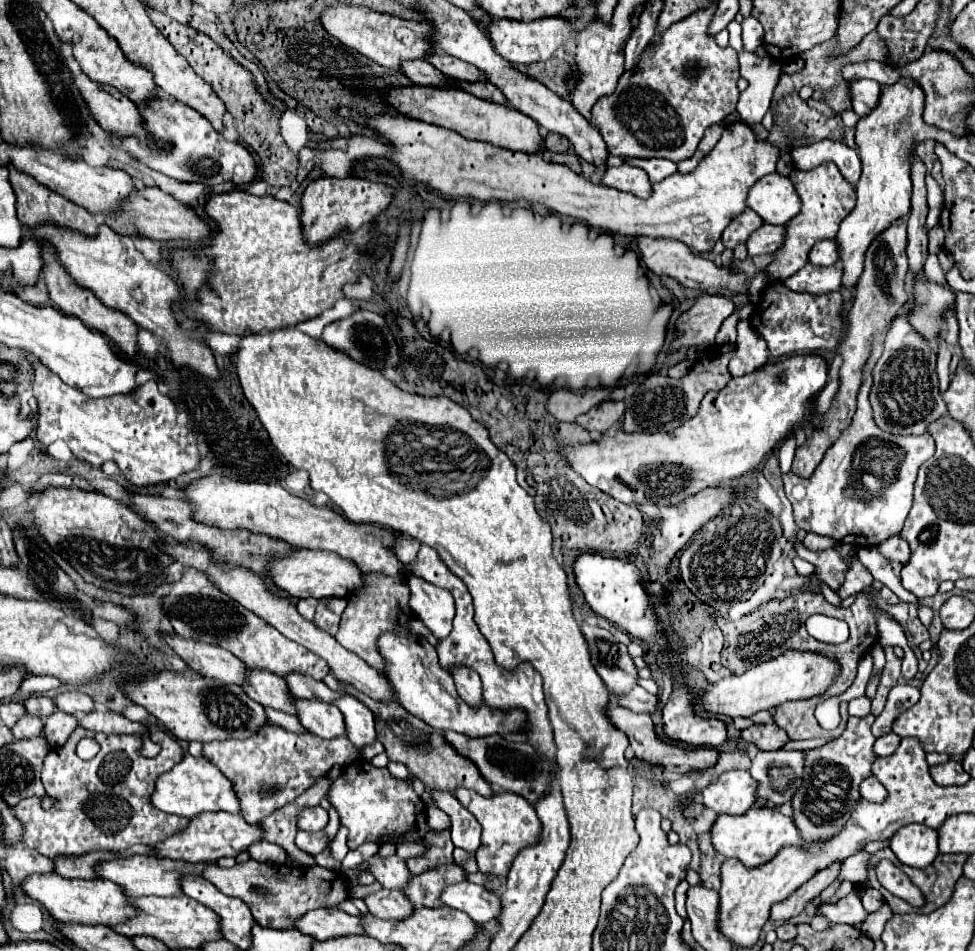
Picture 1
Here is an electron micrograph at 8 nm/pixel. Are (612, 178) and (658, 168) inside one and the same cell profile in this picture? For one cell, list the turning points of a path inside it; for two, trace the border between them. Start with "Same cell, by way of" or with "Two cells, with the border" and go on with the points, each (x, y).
Two cells, with the border (625, 158), (625, 163), (643, 169), (643, 171), (645, 171), (645, 173), (647, 173), (647, 175), (649, 176), (649, 181), (652, 184)

